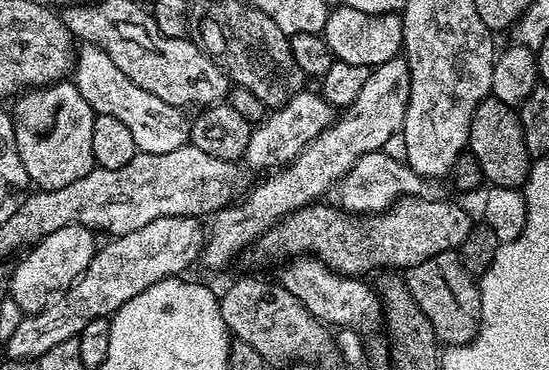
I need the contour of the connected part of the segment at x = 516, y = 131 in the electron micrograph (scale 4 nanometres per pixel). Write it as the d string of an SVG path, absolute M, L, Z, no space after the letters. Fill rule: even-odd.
M489 97L481 101L472 118L467 150L482 165L485 180L493 187L523 188L528 182L530 156L520 116L502 101Z

